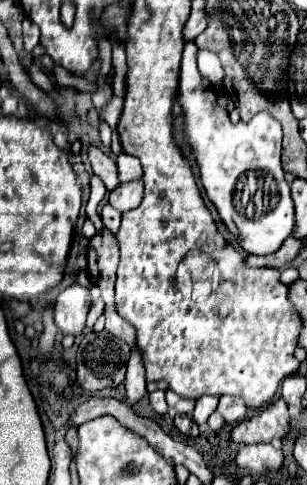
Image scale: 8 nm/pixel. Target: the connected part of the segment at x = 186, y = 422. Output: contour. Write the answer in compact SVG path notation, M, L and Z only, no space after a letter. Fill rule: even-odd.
M176 415L174 417L174 425L176 425L176 429L180 431L180 433L184 433L184 435L190 435L190 431L192 431L192 427L196 425L188 415Z

